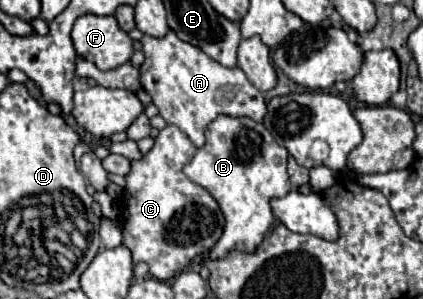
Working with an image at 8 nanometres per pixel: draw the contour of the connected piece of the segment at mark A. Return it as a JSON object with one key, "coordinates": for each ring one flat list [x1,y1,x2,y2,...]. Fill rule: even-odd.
{"coordinates":[[169,32,163,38,143,36,141,44,145,52,145,62,139,68,143,90,151,96,165,122,183,130,197,148,205,144,207,124,219,114,249,116,257,122,263,120,267,112,265,100,241,68,225,68,217,64,199,48,179,40,175,32]]}

